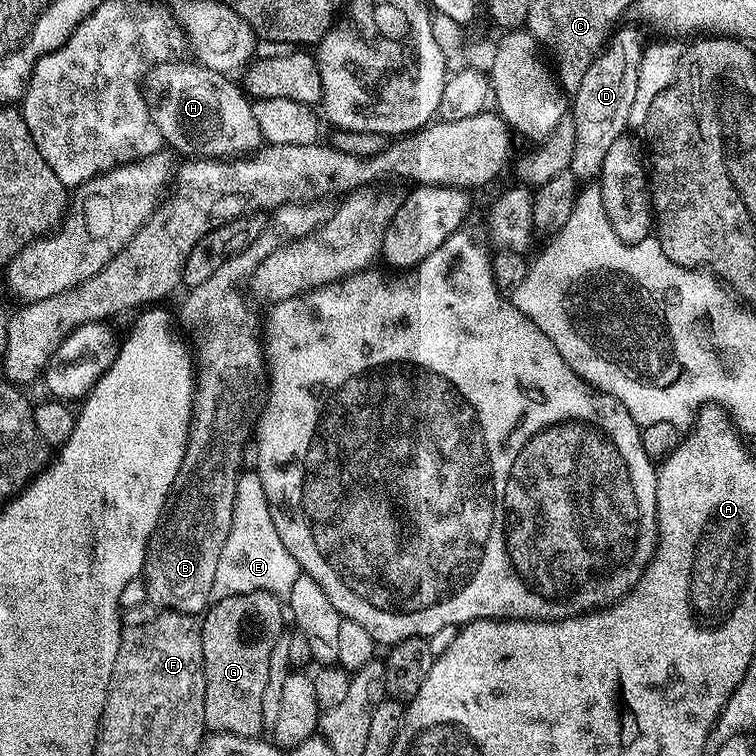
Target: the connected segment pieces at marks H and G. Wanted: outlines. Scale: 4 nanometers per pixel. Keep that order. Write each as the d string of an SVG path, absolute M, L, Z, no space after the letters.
M167 63L164 67L164 112L153 111L152 118L161 132L163 143L173 153L181 152L184 158L200 157L205 160L221 158L244 158L255 153L265 143L265 133L261 132L256 117L256 109L247 91L235 84L231 75L210 70L205 64Z
M247 592L246 594L238 594L230 598L222 598L215 601L203 613L202 619L199 621L200 633L202 634L202 658L204 659L204 677L206 678L206 694L204 695L204 722L212 732L229 732L235 736L251 736L259 737L265 731L262 722L262 693L266 691L268 679L270 678L270 654L274 654L274 644L278 642L278 638L285 635L284 616L286 620L286 608L282 603L281 597L276 596L272 592Z

